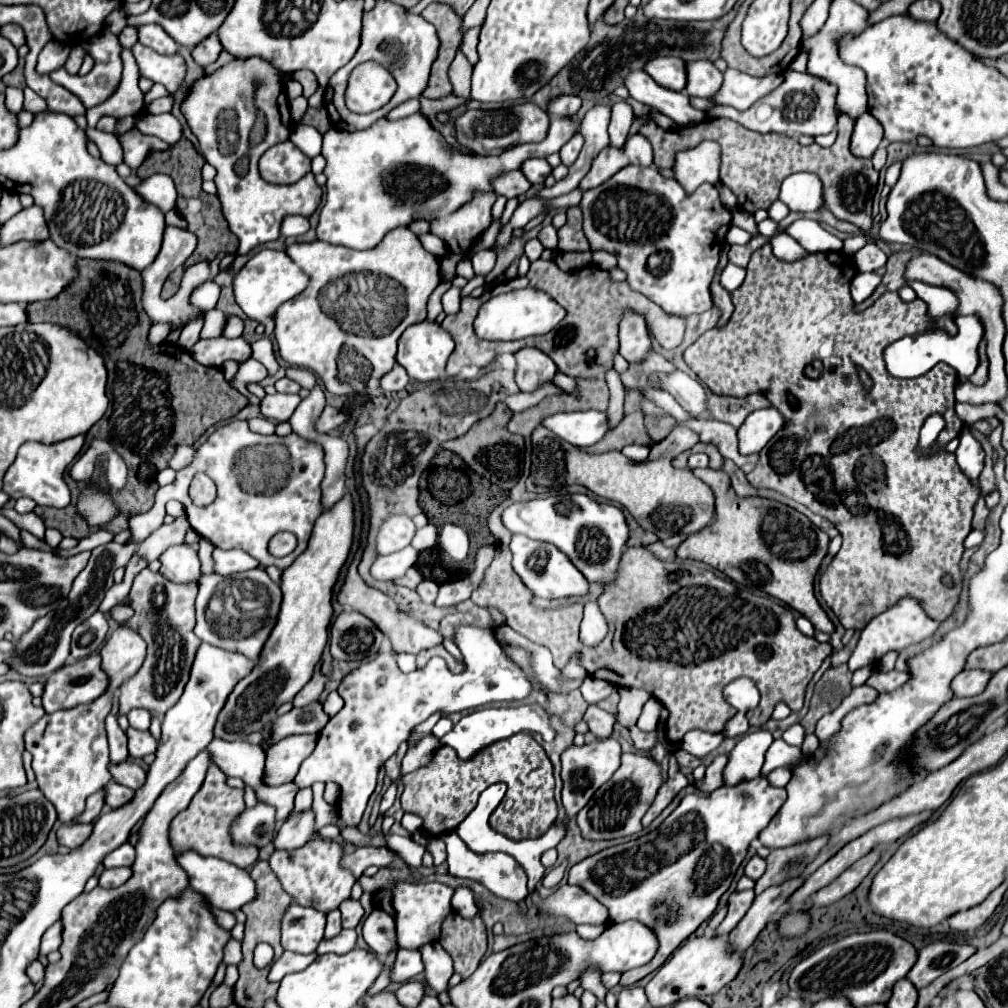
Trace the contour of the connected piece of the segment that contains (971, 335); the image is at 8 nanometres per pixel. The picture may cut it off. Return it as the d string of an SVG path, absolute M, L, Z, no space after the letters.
M960 315L956 319L956 325L958 325L956 337L948 337L944 331L926 331L924 335L902 337L902 339L890 343L884 349L884 363L886 363L888 373L892 377L900 377L900 379L920 377L924 373L928 373L938 361L944 361L950 367L954 367L958 371L958 375L970 377L978 367L978 343L982 339L982 323L974 315L970 315L970 317Z

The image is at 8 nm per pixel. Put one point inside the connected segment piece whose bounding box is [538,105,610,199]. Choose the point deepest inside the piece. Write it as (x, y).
(594, 126)

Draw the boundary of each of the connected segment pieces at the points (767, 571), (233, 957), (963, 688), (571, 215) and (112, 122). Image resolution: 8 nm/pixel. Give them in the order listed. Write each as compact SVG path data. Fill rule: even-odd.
M694 469L694 475L716 495L716 521L698 533L688 535L688 539L676 549L676 555L680 559L708 563L742 587L764 591L788 603L792 609L810 619L816 631L834 633L834 623L814 595L814 577L828 553L828 535L810 523L802 513L778 501L738 497L724 471Z
M230 939L228 945L224 947L224 963L238 967L240 965L240 957L242 957L242 953L240 953L238 941L236 939Z
M960 671L954 679L952 679L952 693L954 697L972 697L976 693L982 693L990 681L992 673L988 671Z
M580 207L568 209L568 223L558 230L558 245L569 246L569 250L589 250L583 231L583 215Z
M104 116L98 121L96 128L104 132L112 133L118 138L121 134L116 130L116 122L117 119L112 116Z

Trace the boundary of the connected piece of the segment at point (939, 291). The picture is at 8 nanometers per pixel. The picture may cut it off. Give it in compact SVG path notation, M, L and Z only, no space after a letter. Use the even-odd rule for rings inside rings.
M908 280L908 286L911 287L917 298L922 299L928 305L928 319L938 321L942 317L958 317L958 307L960 301L956 301L956 295L950 289L934 287L920 281Z

